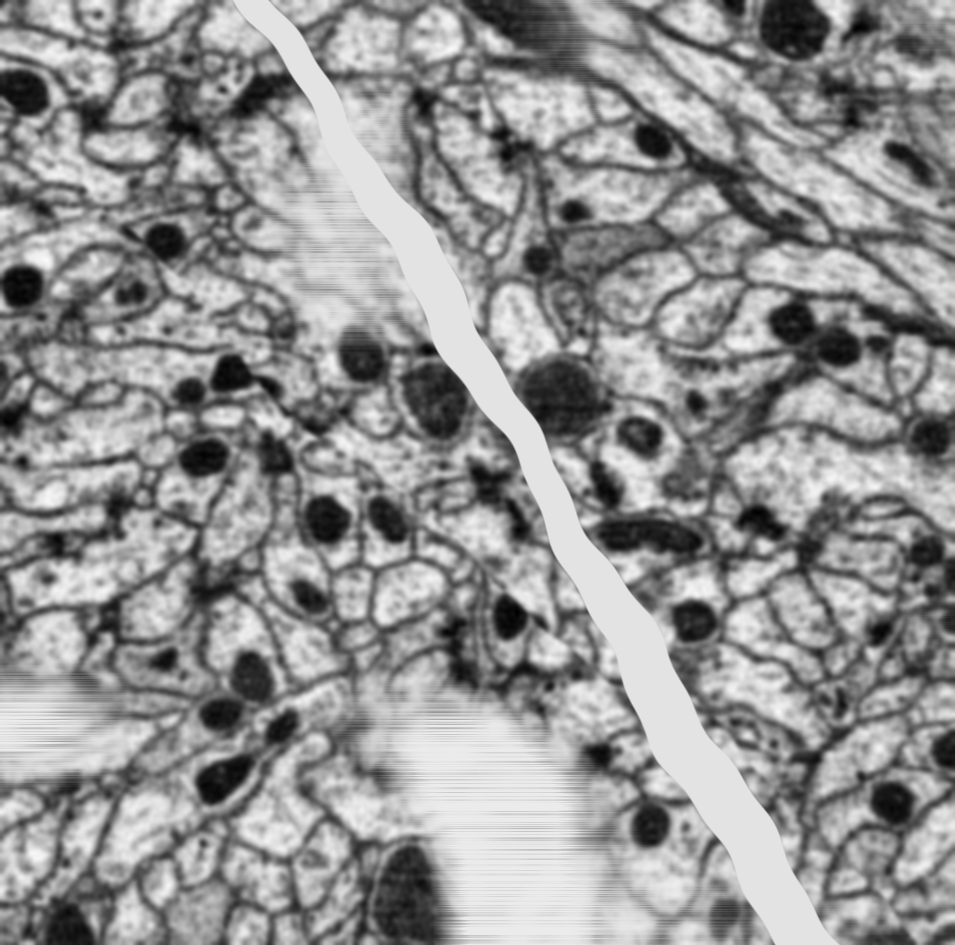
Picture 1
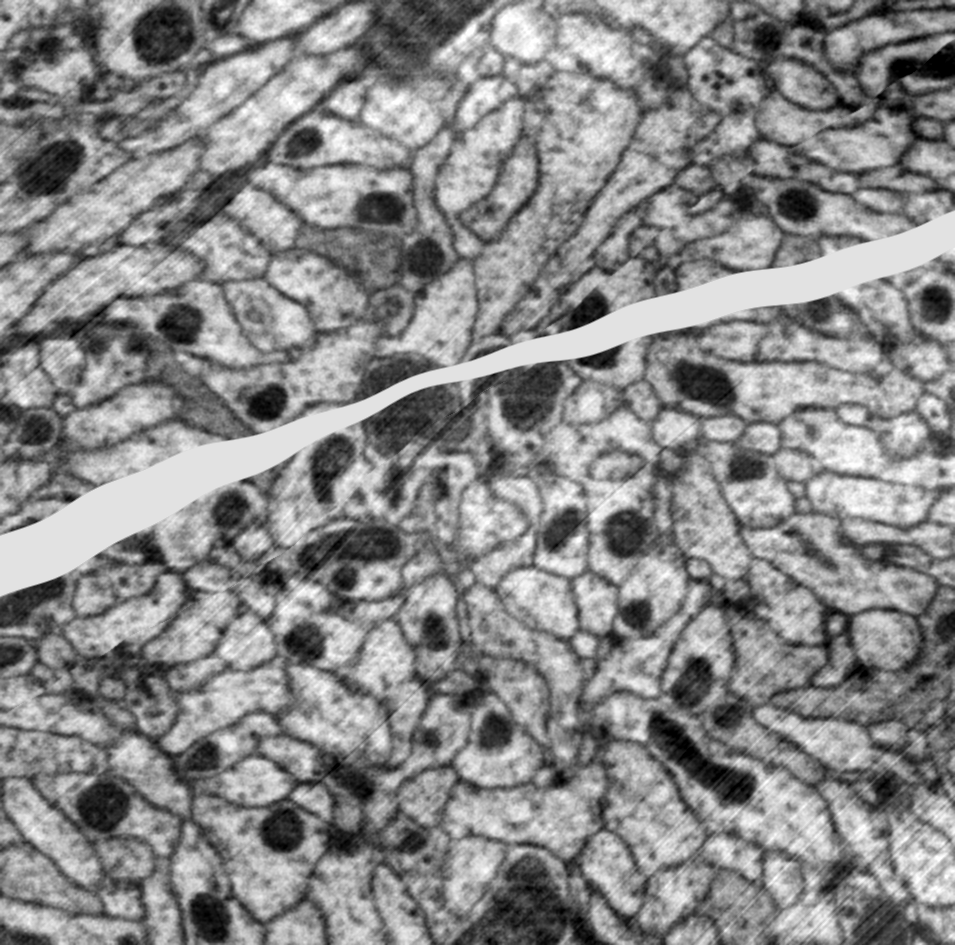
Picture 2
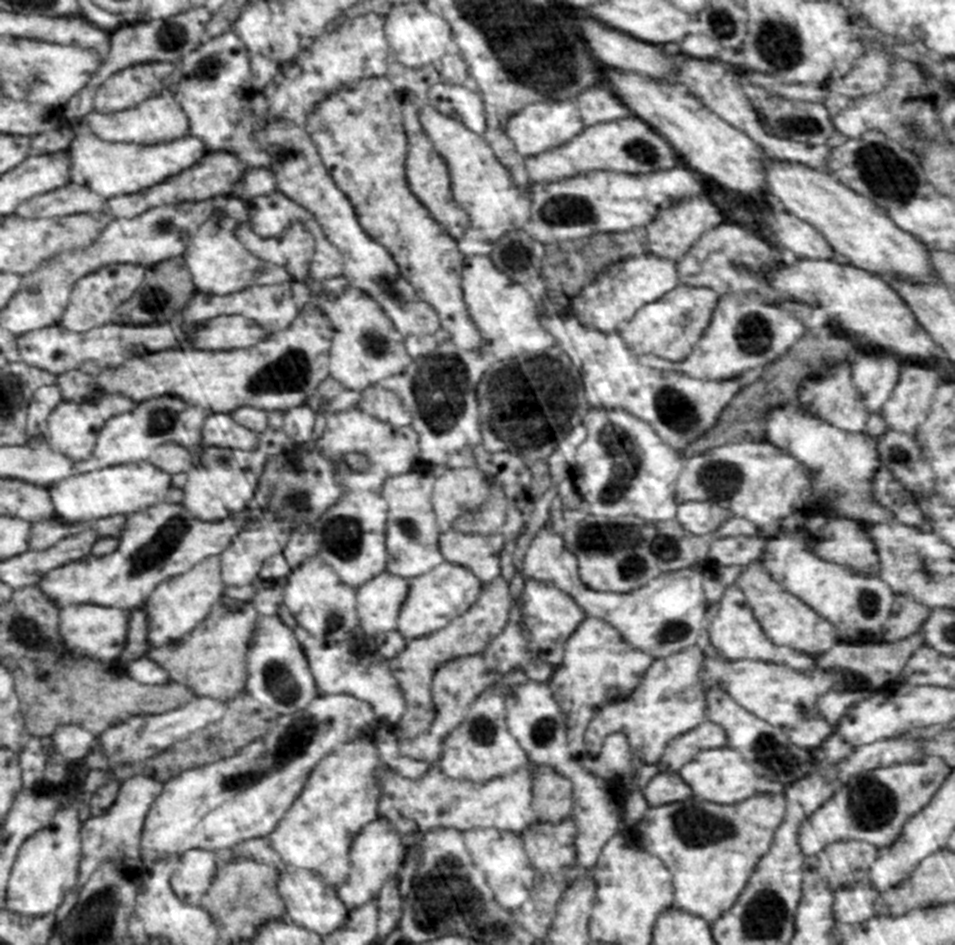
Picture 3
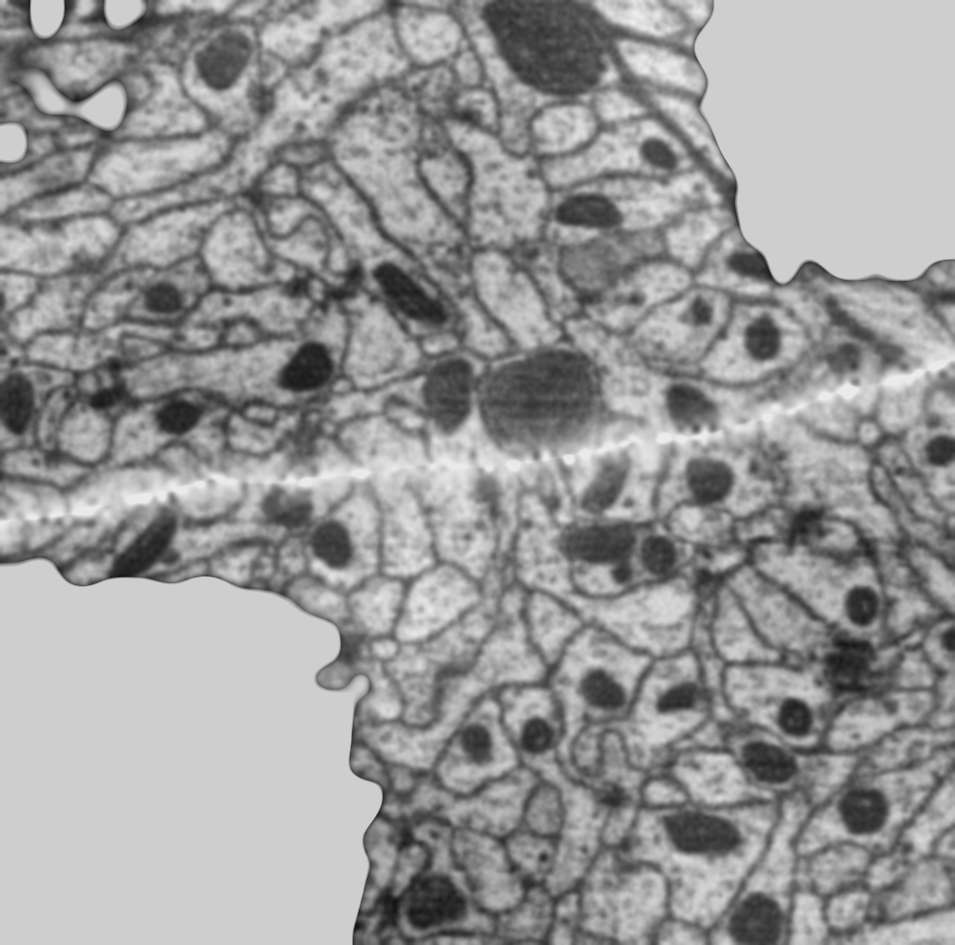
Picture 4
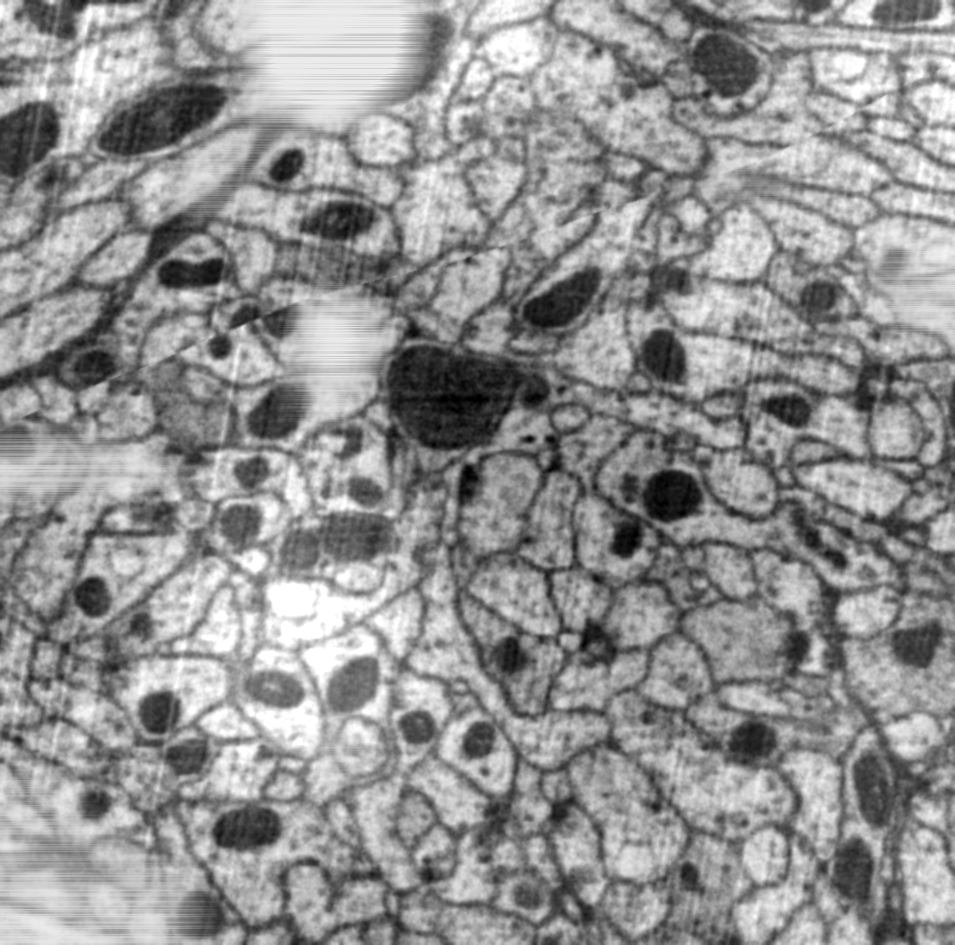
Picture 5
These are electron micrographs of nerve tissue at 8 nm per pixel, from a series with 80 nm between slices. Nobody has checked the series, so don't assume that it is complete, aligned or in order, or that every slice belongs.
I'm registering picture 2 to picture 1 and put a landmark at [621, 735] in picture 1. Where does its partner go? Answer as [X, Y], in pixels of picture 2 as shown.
[317, 741]

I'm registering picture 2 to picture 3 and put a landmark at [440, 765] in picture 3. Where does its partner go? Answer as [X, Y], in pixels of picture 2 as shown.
[532, 774]

